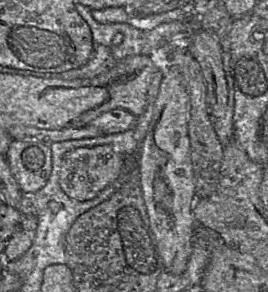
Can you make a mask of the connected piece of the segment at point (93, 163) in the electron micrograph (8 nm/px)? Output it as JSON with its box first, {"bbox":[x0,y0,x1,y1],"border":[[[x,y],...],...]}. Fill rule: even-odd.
{"bbox":[59,144,123,200],"border":[[[109,144],[73,149],[63,156],[59,173],[60,187],[68,197],[74,200],[91,200],[118,179],[123,161],[122,155]]]}

